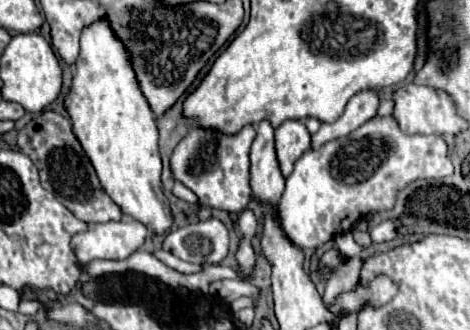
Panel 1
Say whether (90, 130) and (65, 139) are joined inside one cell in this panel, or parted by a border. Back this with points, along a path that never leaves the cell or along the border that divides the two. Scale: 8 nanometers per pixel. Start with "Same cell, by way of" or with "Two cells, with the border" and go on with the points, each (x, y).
Two cells, with the border (69, 117), (74, 133), (79, 139), (80, 147), (85, 151), (93, 168), (95, 168), (101, 186), (109, 195), (109, 198), (117, 205)

